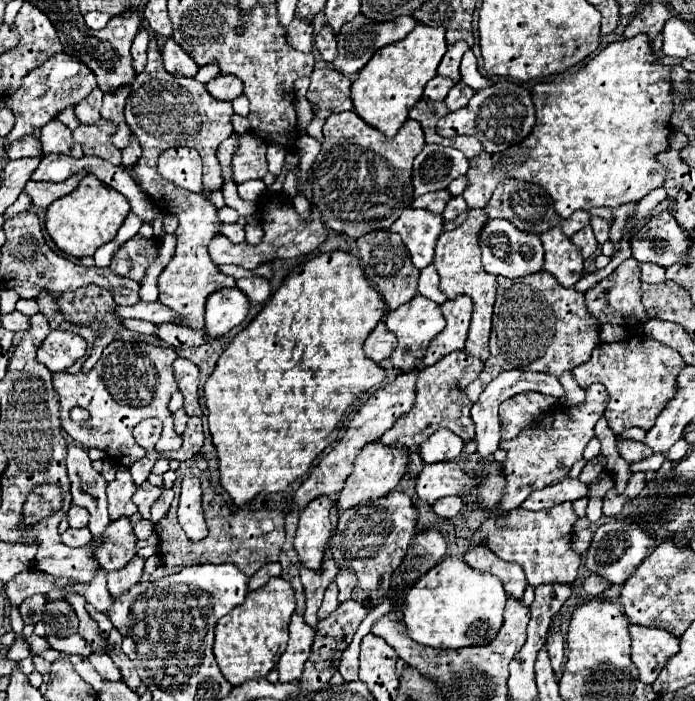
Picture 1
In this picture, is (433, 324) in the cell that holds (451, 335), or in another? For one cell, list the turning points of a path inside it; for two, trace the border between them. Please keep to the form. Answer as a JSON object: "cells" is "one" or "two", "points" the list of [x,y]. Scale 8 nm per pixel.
{"cells":"two","points":[[422,366],[421,361],[426,355],[430,342],[445,328],[445,318],[441,311],[441,305]]}

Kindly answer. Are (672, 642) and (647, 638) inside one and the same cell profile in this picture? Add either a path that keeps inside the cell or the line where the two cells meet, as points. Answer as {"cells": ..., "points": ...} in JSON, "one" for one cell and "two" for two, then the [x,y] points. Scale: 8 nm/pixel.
{"cells":"one","points":[[660,642]]}

